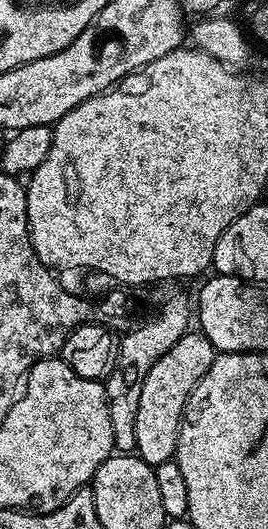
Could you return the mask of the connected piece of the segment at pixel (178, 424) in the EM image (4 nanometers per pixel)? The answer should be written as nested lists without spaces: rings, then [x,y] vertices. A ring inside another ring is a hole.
[[[187,332],[152,364],[144,389],[140,391],[140,408],[136,411],[136,444],[134,450],[149,466],[156,467],[171,461],[178,452],[178,429],[182,427],[182,413],[191,392],[200,384],[204,372],[212,368],[216,351],[201,332]]]

